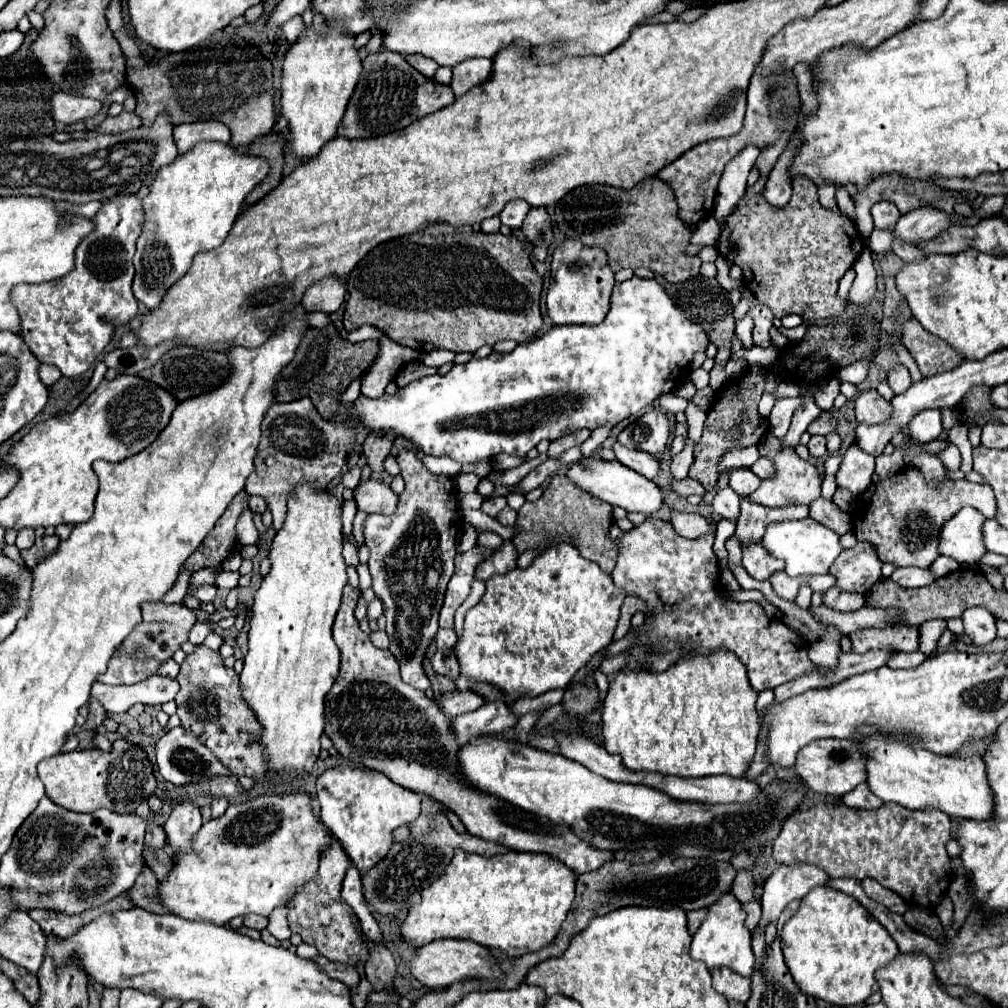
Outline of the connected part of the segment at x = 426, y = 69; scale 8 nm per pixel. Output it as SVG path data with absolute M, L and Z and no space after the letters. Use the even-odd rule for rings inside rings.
M410 54L410 56L406 56L406 60L408 60L420 74L430 76L430 78L434 78L434 74L436 74L436 70L438 70L438 64L436 64L432 58L426 58L426 56L422 56L422 54Z

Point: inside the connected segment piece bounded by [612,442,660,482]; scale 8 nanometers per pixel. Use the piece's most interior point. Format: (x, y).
(640, 462)

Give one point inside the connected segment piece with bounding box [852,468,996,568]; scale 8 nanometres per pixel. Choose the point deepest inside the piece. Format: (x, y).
(902, 516)

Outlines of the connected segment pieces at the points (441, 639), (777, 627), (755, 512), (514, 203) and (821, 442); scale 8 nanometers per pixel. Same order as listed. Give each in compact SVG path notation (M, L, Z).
M440 628L438 630L438 634L436 634L436 646L438 646L438 650L440 648L452 648L452 646L456 646L456 642L458 642L458 638L456 638L452 628Z
M650 518L644 524L634 526L632 530L624 532L618 540L618 562L612 570L614 584L624 588L626 594L634 594L642 598L648 608L652 610L652 616L640 626L638 640L628 648L632 654L628 668L648 668L648 670L666 670L674 662L684 656L684 652L694 652L706 656L712 650L726 648L738 656L738 660L746 666L750 684L756 690L776 688L796 676L802 676L804 672L812 670L814 664L808 660L808 640L798 636L794 630L790 630L780 618L768 618L760 604L756 602L724 602L718 596L718 558L712 550L714 546L714 532L708 532L696 540L688 540L678 536L670 522L662 522L658 518Z
M742 498L740 502L740 524L736 528L736 538L744 544L756 542L762 538L762 532L772 522L782 522L782 520L802 520L808 516L808 506L804 504L790 504L784 508L764 508L748 498Z
M510 200L506 204L506 208L500 212L500 220L502 220L502 224L510 226L512 230L516 230L516 228L522 226L524 216L528 214L528 210L530 210L528 202L524 202L524 200Z
M812 436L810 442L808 442L808 450L810 450L810 456L814 456L814 458L824 456L826 454L826 440L824 440L824 436Z

